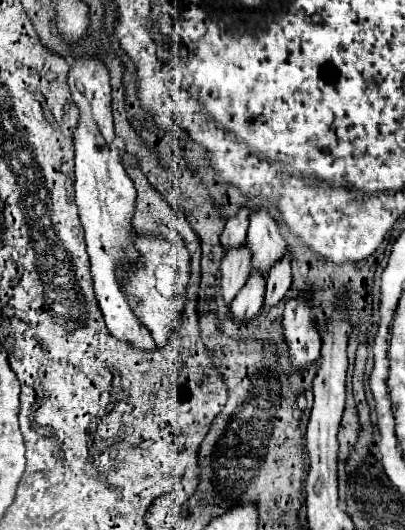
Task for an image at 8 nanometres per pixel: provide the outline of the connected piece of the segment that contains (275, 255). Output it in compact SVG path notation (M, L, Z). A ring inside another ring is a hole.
M266 209L250 215L250 227L246 237L252 249L252 267L268 271L284 253L286 241L280 235L278 223L268 215Z

